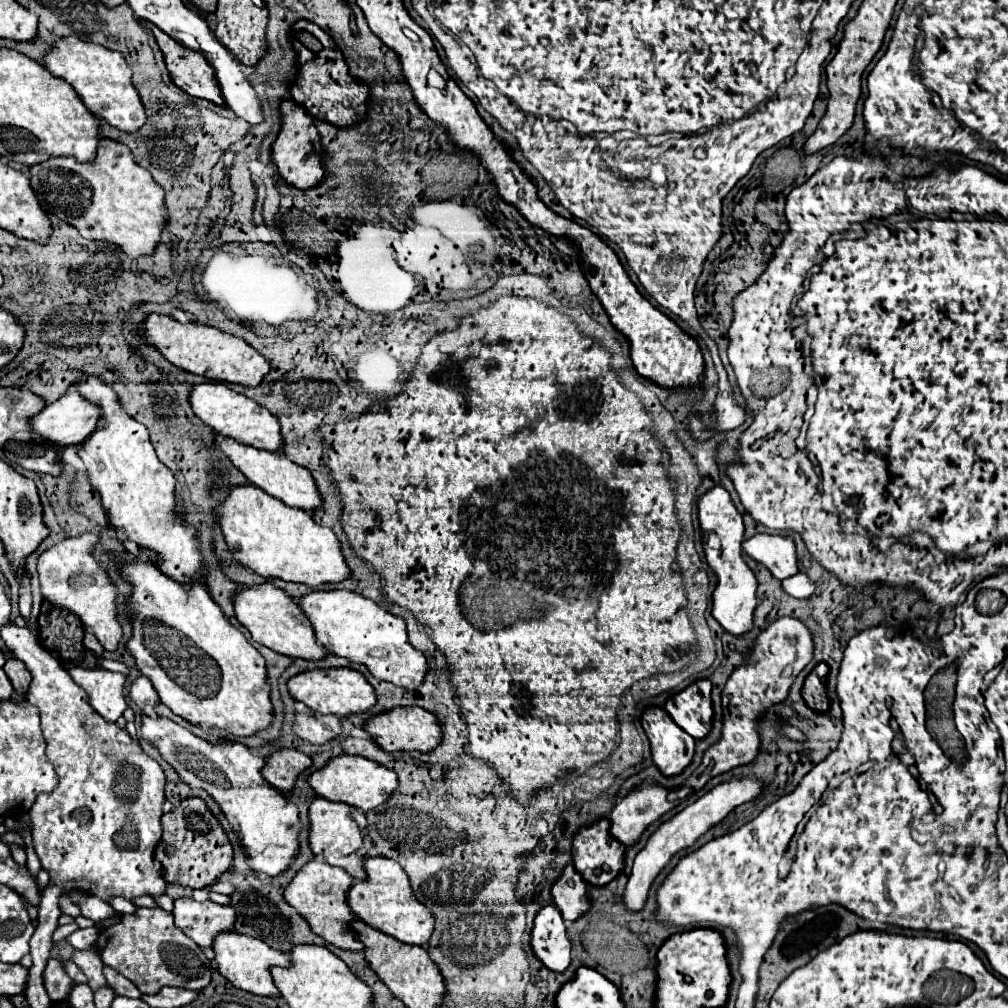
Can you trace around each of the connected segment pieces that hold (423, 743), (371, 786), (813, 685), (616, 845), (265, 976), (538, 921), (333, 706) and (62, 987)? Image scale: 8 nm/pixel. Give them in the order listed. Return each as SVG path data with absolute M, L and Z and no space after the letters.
M405 706L405 708L389 710L389 712L383 712L375 718L371 718L363 728L369 734L373 734L375 742L387 752L395 752L395 750L401 750L401 752L413 752L413 750L415 752L431 752L443 740L443 730L441 730L439 720L435 718L435 714L427 712L425 708Z
M343 754L343 756L337 756L337 758L329 760L329 764L323 770L313 772L309 776L309 784L325 800L343 802L343 804L361 808L363 812L369 812L369 810L377 808L379 804L383 804L397 790L399 778L393 770L385 768L383 764L377 764L373 760L365 760L361 756Z
M823 662L819 664L805 680L803 686L803 698L807 702L807 706L811 706L817 712L829 712L829 698L827 698L827 686L823 682L823 678L829 674L829 666Z
M607 818L581 828L573 840L575 870L593 886L609 884L625 866L625 846L609 832Z
M237 932L219 934L213 942L213 950L215 950L215 962L217 962L219 974L223 974L235 988L251 992L255 996L279 996L279 990L271 978L271 968L273 966L281 966L281 968L291 966L291 960L287 954L267 946L259 938L249 938L249 936L237 934Z
M545 906L535 918L531 946L537 958L553 972L565 972L571 964L571 942L565 932L565 922L555 906Z
M351 668L303 672L303 674L297 674L295 678L291 678L287 686L295 700L303 702L305 706L309 706L321 714L335 714L339 718L365 712L377 704L377 694L375 694L373 686L357 670L351 670Z
M49 958L47 966L45 966L45 972L43 972L43 978L45 978L47 994L53 1002L69 998L69 990L73 988L73 980L67 976L61 960Z

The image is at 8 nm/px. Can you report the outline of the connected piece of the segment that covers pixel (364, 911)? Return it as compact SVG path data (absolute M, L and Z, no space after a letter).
M367 858L365 870L367 880L355 882L355 886L349 890L349 906L357 914L357 918L361 918L371 926L377 926L377 930L405 944L427 946L435 930L435 916L427 906L423 906L415 898L405 870L397 862L387 858Z

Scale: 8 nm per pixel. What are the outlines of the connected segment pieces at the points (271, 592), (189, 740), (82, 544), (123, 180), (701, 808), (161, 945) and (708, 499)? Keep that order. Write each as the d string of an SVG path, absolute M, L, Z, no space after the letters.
M261 584L239 590L235 598L235 614L237 620L251 632L253 640L283 654L289 658L303 660L323 660L327 656L325 646L321 646L315 638L315 630L301 610L299 602L291 598L287 592L275 588L273 584Z
M143 716L141 732L147 742L157 746L163 760L175 766L183 782L191 788L203 788L213 796L231 822L235 834L241 838L249 856L249 866L255 872L279 876L291 866L299 852L299 810L285 798L283 792L263 778L261 770L265 768L265 760L261 756L237 742L223 740L217 746L209 744L163 716Z
M79 534L67 538L65 542L59 542L57 546L49 548L49 552L39 556L37 572L39 572L43 596L51 600L55 606L67 606L67 610L73 610L81 618L83 626L97 636L97 640L103 644L107 652L117 652L119 642L123 638L121 624L117 622L119 592L111 584L107 570L91 554L97 544L99 544L97 534Z
M101 140L99 152L95 162L91 164L79 164L75 158L53 158L47 162L41 162L31 168L31 182L33 190L37 190L37 198L41 198L41 204L45 210L63 222L69 222L79 230L79 234L87 240L107 242L115 244L119 250L123 250L129 258L149 256L155 252L157 244L161 242L161 232L169 220L169 212L165 208L165 192L163 188L151 178L151 174L137 166L133 160L133 154L127 146L121 146L119 142Z
M733 778L727 782L717 784L715 788L711 788L705 796L701 796L697 802L693 802L691 806L687 806L683 812L679 812L675 818L663 822L659 826L659 830L649 838L647 846L637 854L635 864L633 864L633 872L629 876L625 894L623 894L623 904L627 906L629 912L639 912L643 910L647 898L649 898L649 888L655 880L655 876L669 864L669 860L679 852L685 850L689 846L693 846L707 830L711 830L713 826L717 826L731 810L735 810L737 806L751 802L755 798L759 798L765 790L765 782L763 780L755 780L755 778Z
M139 908L137 914L125 914L119 924L109 926L99 932L99 938L95 942L97 952L101 954L101 960L123 974L127 980L131 980L141 994L157 994L163 986L177 986L187 990L203 990L211 982L211 960L203 954L203 950L187 938L173 922L173 914L165 912L163 908Z
M723 486L711 488L701 500L699 500L699 522L701 528L707 536L715 534L719 540L717 542L707 542L705 544L705 556L711 566L711 570L717 574L719 582L713 592L713 616L715 620L733 636L743 636L753 628L753 612L757 606L757 578L755 572L747 566L741 554L741 544L743 544L743 518L739 510L735 508L729 492Z

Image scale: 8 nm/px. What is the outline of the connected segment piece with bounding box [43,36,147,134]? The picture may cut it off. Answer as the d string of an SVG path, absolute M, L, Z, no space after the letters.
M69 36L65 40L57 40L53 52L45 54L43 66L57 78L63 78L67 84L71 84L75 92L83 98L87 108L103 118L107 124L129 134L137 132L145 124L147 114L139 92L131 84L131 68L119 52Z

